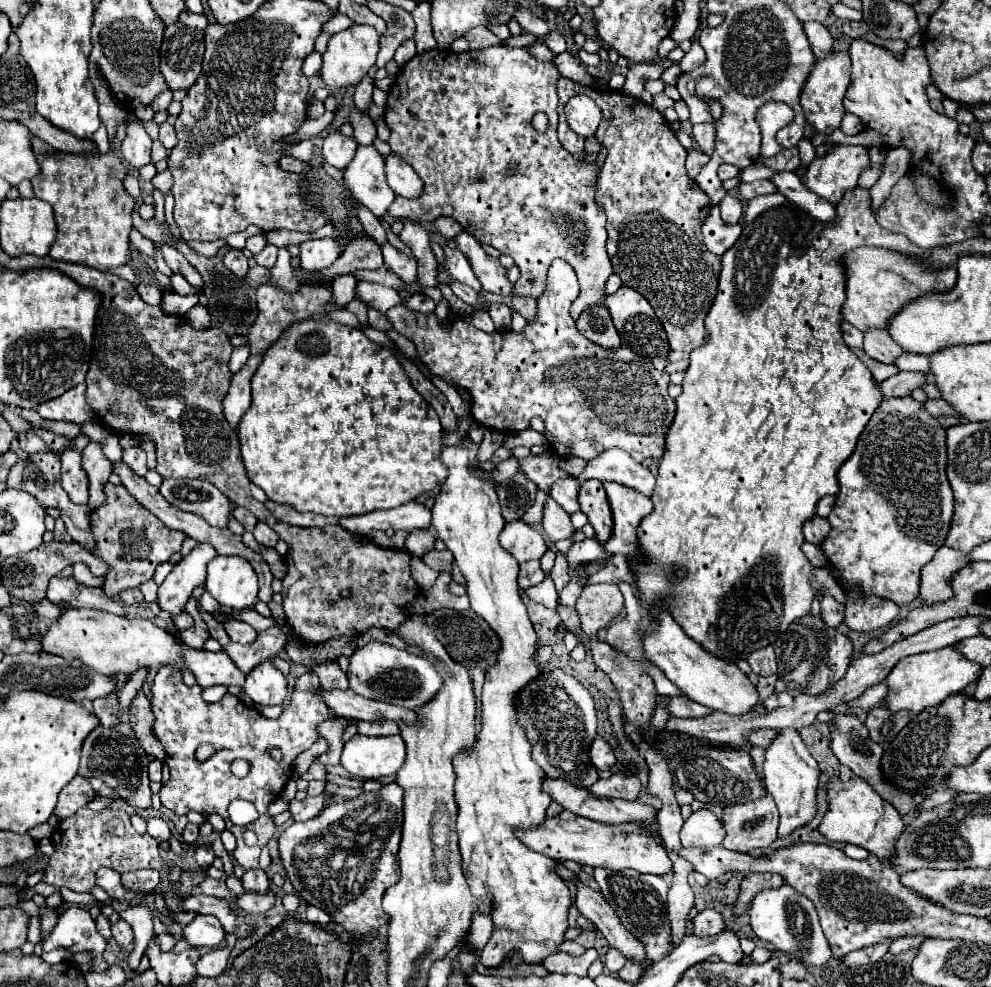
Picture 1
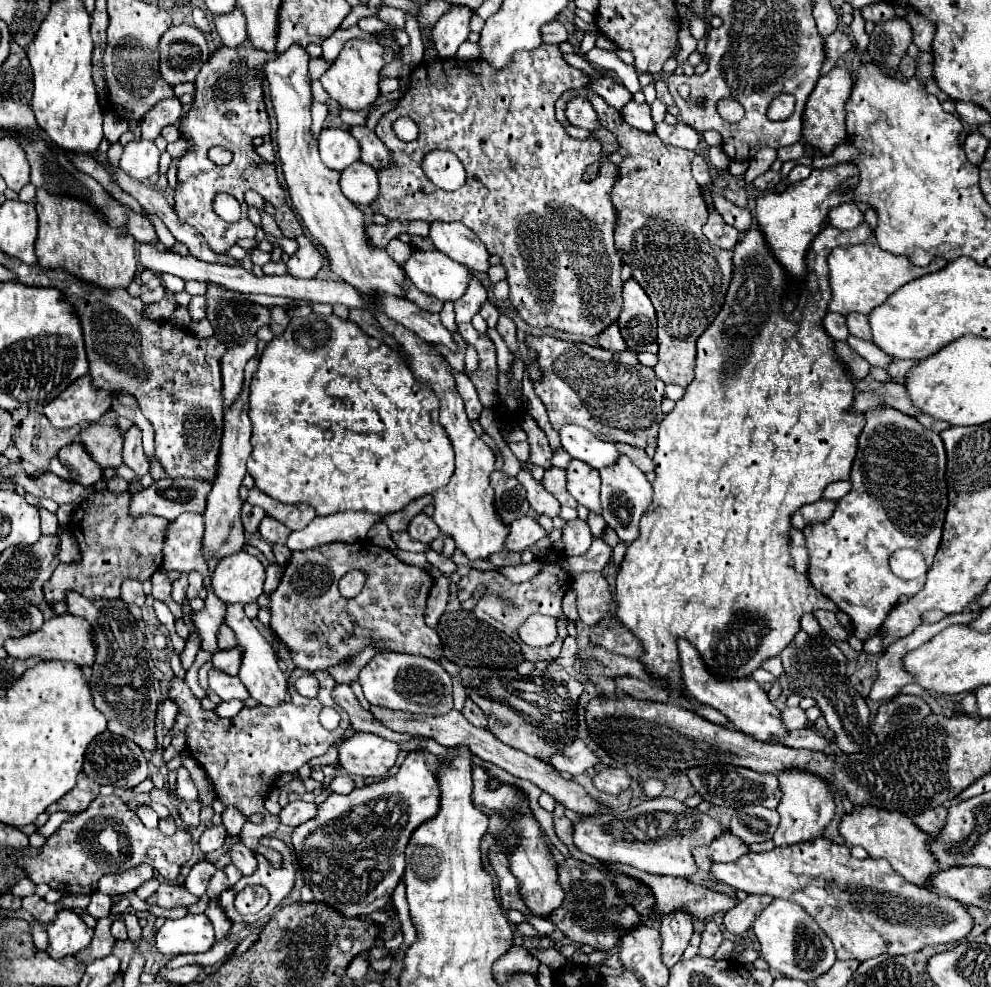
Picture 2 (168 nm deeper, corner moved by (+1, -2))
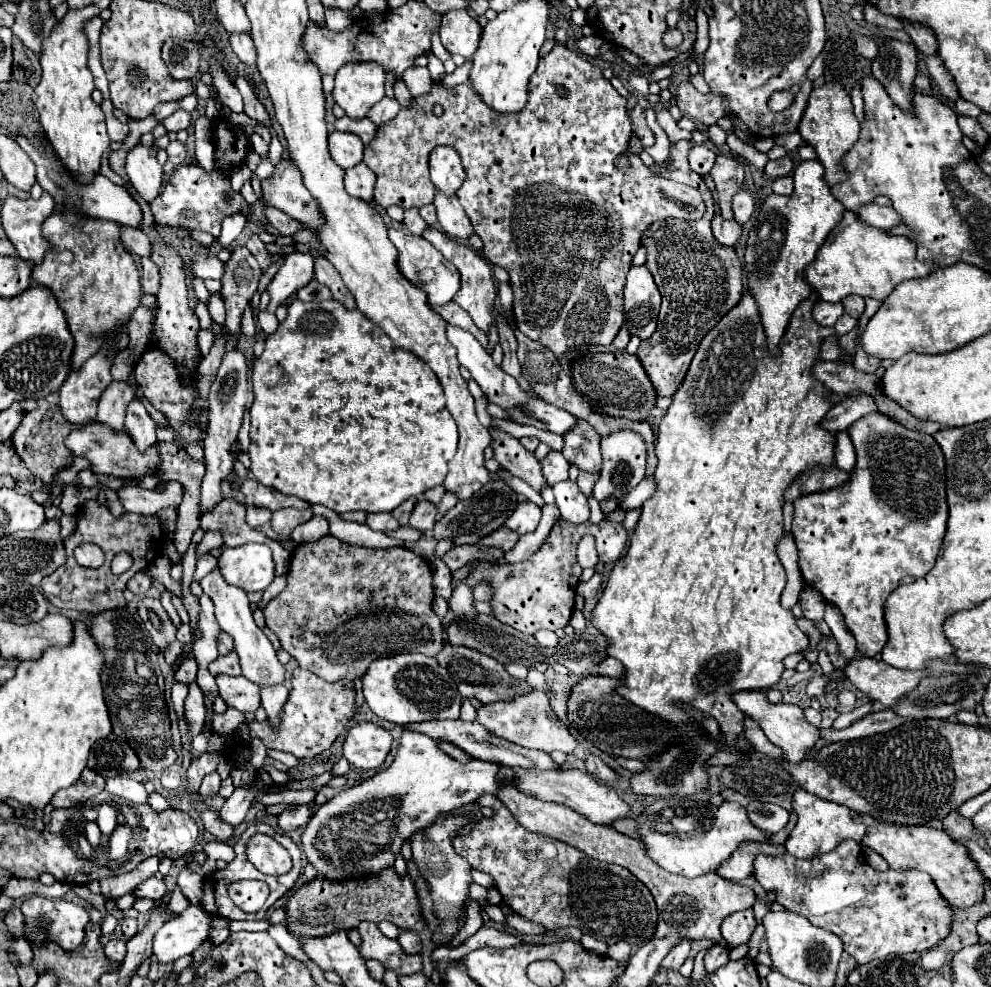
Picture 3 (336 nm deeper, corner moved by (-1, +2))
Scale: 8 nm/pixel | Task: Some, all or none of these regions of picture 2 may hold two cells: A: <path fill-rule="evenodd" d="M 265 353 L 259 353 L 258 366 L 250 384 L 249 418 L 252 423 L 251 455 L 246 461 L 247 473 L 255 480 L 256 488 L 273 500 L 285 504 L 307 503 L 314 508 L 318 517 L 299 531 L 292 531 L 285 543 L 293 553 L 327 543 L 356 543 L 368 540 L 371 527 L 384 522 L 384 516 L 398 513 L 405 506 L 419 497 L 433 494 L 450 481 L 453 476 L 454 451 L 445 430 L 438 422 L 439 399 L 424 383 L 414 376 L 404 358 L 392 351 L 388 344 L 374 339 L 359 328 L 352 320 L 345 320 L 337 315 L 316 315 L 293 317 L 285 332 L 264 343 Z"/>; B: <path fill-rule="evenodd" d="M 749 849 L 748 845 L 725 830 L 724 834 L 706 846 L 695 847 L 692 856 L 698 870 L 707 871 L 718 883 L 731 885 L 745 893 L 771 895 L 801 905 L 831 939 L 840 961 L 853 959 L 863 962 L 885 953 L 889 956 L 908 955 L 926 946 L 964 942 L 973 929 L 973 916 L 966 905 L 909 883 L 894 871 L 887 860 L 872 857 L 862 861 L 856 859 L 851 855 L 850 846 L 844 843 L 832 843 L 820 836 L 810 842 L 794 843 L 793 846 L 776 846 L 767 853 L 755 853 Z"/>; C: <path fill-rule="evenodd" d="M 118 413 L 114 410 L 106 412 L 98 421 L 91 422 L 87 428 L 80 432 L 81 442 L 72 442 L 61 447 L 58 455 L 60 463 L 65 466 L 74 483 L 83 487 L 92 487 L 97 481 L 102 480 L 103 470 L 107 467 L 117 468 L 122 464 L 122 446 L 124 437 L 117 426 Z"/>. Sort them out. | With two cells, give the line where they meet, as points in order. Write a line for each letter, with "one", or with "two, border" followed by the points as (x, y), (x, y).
A: two, border (318, 516), (344, 510), (365, 510), (369, 513), (381, 514), (383, 516)
B: two, border (749, 851), (732, 861), (715, 861), (708, 868), (708, 872)
C: two, border (81, 442), (84, 450), (102, 470)

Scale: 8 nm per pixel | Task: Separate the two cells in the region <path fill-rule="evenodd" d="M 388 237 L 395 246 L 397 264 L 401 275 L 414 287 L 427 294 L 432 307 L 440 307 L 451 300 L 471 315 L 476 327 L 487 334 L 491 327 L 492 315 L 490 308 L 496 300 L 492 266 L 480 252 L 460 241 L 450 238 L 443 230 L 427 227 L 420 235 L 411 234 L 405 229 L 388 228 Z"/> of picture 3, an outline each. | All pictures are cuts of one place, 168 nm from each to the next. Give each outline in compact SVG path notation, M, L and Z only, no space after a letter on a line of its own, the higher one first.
M388 228L388 237L395 246L397 264L401 275L412 283L414 287L421 289L427 294L427 300L432 307L440 307L450 303L461 287L459 270L443 257L442 253L426 241L423 236L411 234L405 229Z
M427 227L423 233L421 233L421 236L423 236L426 241L429 241L433 247L436 247L440 253L442 253L443 257L459 270L461 287L459 287L459 291L457 291L452 301L457 303L459 307L462 307L464 311L467 311L467 314L473 318L476 327L479 327L484 334L487 334L492 322L490 308L496 300L495 278L492 275L492 266L490 266L490 263L485 260L480 252L476 252L470 248L470 246L463 245L460 241L450 238L444 234L444 231L440 230L439 227Z

